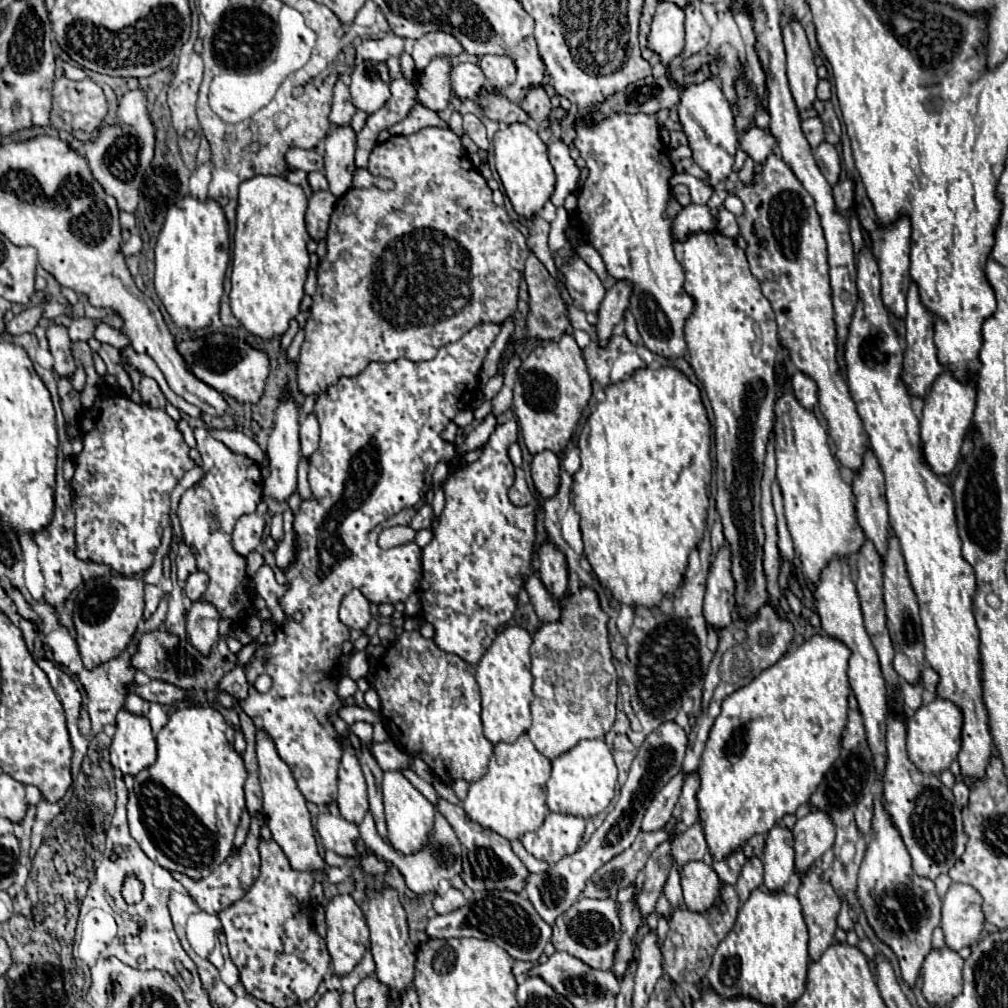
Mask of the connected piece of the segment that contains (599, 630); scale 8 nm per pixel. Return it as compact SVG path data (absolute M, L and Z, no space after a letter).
M590 588L568 592L560 600L560 622L544 624L532 642L534 702L532 726L528 730L536 750L548 760L572 750L580 740L602 740L612 728L616 716L618 674L614 668L606 622L598 596Z

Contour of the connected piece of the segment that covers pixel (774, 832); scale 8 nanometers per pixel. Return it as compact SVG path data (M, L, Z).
M774 826L768 832L762 862L764 862L764 888L784 890L790 876L794 874L794 838L790 830Z

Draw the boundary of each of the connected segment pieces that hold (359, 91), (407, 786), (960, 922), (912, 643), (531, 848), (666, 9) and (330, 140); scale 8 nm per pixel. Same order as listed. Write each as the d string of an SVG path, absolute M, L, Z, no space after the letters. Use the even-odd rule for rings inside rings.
M360 62L350 74L350 94L352 104L366 112L374 114L390 98L390 76L384 62Z
M398 770L384 772L382 794L384 794L384 812L386 812L386 822L388 822L388 840L392 842L392 846L402 854L414 854L416 850L422 850L434 826L436 810L432 802L426 800Z
M950 884L944 904L942 904L942 930L946 938L946 946L950 950L960 950L964 946L972 946L980 940L984 914L982 914L982 898L968 884Z
M896 536L890 538L888 554L884 558L884 602L886 602L888 630L890 630L894 650L896 650L892 666L906 682L918 684L920 682L920 672L926 664L924 642L922 642L922 626L920 626L920 616L918 616L918 600L916 600L916 594L910 586L904 556L900 554L900 544L896 542Z
M552 812L538 830L524 834L520 840L528 854L554 866L562 856L574 854L578 850L584 828L584 818Z
M658 2L648 32L648 48L660 56L670 78L670 62L684 54L684 10L674 2Z
M334 126L324 142L326 154L326 178L330 182L330 192L334 196L342 196L352 188L352 172L354 150L356 150L356 132L350 126Z

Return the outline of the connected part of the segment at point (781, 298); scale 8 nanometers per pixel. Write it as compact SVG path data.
M776 154L766 160L764 178L760 184L752 182L742 186L738 174L732 172L724 182L724 188L730 194L738 194L744 202L744 214L738 218L738 224L740 234L748 242L746 258L752 274L760 282L762 294L770 300L776 314L780 344L788 350L790 364L816 382L818 406L826 418L826 430L834 442L836 460L842 468L856 474L862 466L870 440L838 366L838 340L828 278L826 240L814 200L802 188L794 172Z

